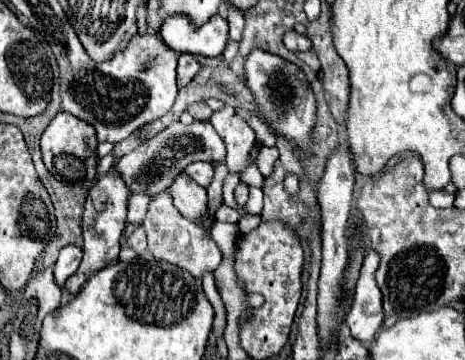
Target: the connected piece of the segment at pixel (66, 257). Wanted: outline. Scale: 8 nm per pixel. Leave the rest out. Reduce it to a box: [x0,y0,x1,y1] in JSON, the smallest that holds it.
[55,245,83,287]

